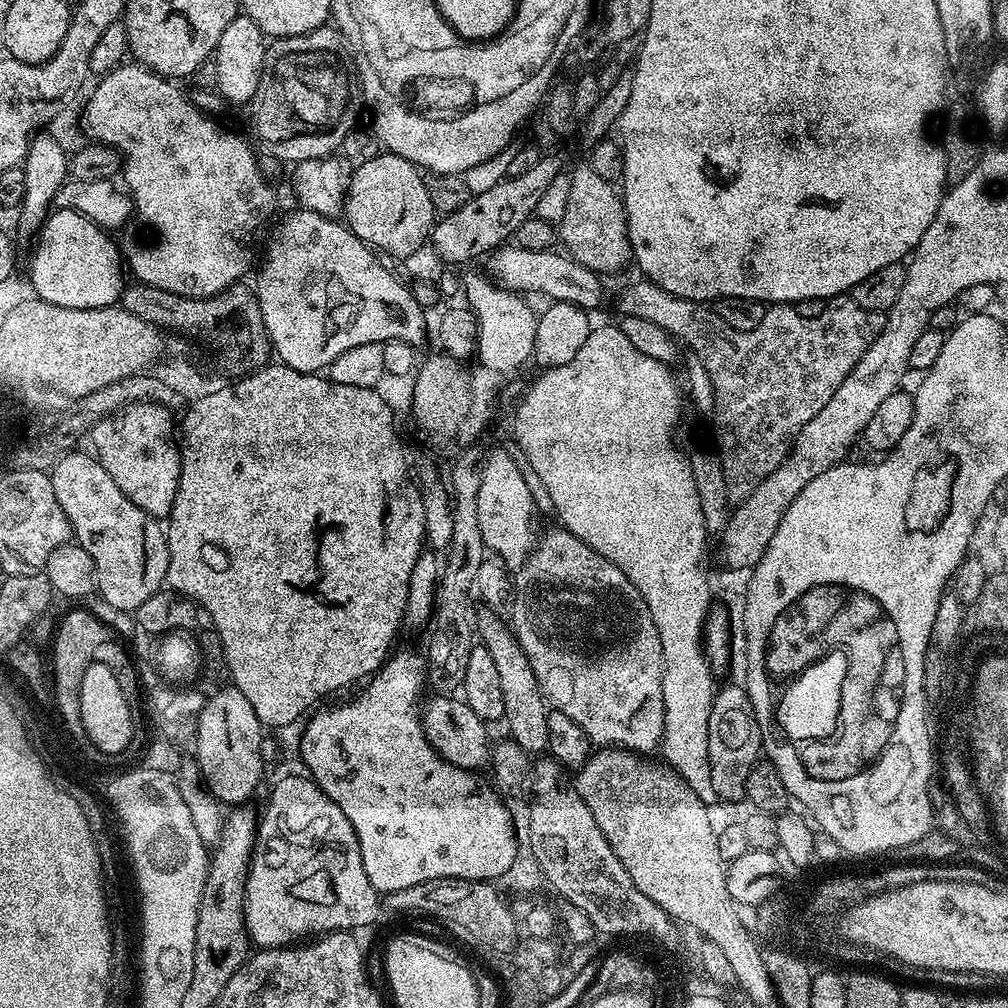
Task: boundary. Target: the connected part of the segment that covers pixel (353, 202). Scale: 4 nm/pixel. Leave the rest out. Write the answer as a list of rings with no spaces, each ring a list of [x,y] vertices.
[[[381,151],[379,155],[362,161],[353,170],[352,181],[349,179],[346,184],[342,216],[353,234],[377,253],[384,256],[412,256],[424,243],[429,243],[438,220],[434,202],[430,202],[430,190],[426,190],[425,173],[393,152]]]

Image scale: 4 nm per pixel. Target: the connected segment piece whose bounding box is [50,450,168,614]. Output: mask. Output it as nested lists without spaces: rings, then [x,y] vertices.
[[[73,450],[65,452],[59,462],[51,468],[54,498],[58,498],[58,506],[66,514],[74,533],[75,543],[80,544],[94,558],[96,567],[96,592],[112,608],[120,612],[135,613],[142,602],[155,592],[161,591],[168,579],[168,538],[159,519],[145,514],[122,490],[118,490],[118,482],[106,474],[106,470],[87,451]]]

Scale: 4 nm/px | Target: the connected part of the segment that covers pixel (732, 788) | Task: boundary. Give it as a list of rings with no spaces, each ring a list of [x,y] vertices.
[[[738,684],[720,689],[713,695],[708,723],[708,757],[711,781],[717,797],[736,802],[745,799],[745,784],[763,751],[763,736],[753,712],[747,689]]]

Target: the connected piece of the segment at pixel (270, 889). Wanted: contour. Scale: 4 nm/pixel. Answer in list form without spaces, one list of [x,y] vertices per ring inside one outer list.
[[[282,777],[273,786],[264,816],[262,812],[258,820],[256,846],[252,863],[248,865],[248,881],[244,891],[244,930],[251,943],[260,950],[292,946],[305,938],[316,938],[329,932],[364,928],[375,922],[380,904],[382,908],[381,897],[376,888],[370,886],[370,878],[366,878],[354,826],[350,826],[346,814],[342,814],[336,804],[316,804],[316,781],[303,779]]]

